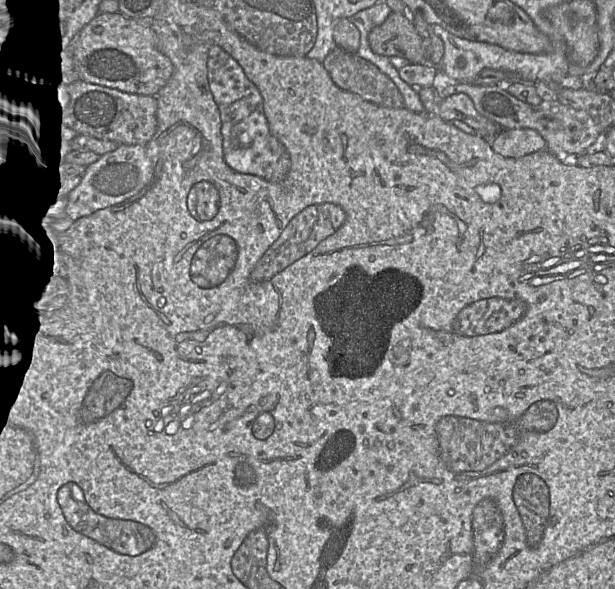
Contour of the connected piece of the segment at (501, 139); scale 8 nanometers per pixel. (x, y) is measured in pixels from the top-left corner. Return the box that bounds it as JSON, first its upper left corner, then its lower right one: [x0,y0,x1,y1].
[490,129,545,158]

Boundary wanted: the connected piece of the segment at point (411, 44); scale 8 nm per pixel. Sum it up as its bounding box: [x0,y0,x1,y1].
[368,12,427,64]

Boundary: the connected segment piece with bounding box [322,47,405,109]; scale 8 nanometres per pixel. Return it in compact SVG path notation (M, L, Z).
M336 47L325 57L322 63L332 81L340 89L357 94L364 100L382 107L404 108L404 99L396 84L370 61L361 58L357 53Z

